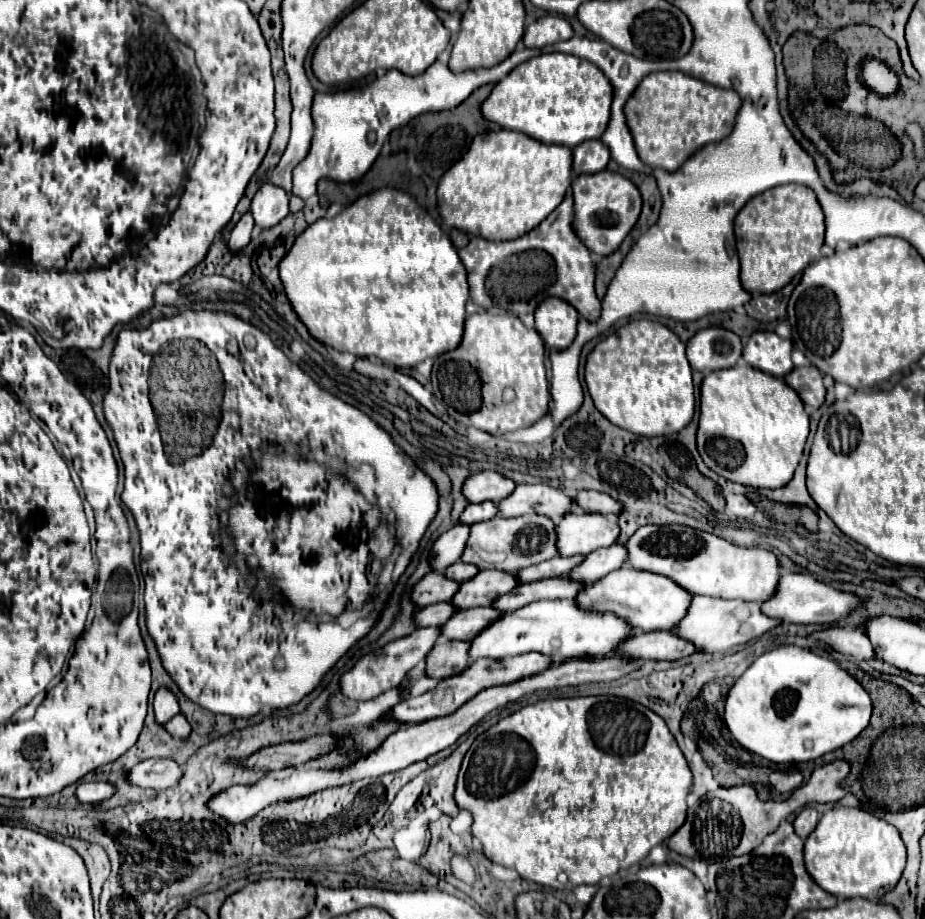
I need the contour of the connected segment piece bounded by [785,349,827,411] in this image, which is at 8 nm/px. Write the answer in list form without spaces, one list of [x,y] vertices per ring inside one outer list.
[[[800,349],[792,353],[794,369],[785,377],[787,385],[791,385],[805,403],[807,411],[815,411],[825,403],[827,389],[823,385],[823,373],[813,365]]]

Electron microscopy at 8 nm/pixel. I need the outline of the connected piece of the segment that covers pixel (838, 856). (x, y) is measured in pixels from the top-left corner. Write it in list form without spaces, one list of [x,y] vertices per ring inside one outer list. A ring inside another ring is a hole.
[[[833,807],[805,841],[805,865],[817,885],[837,897],[881,899],[897,885],[905,869],[905,845],[893,825],[877,819],[867,809]]]

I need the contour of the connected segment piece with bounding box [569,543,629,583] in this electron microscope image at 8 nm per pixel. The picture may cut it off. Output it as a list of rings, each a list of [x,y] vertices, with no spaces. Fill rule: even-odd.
[[[611,545],[607,549],[597,549],[595,553],[589,553],[587,559],[575,567],[569,575],[575,581],[583,581],[583,583],[593,583],[601,577],[605,577],[605,573],[611,573],[613,569],[621,569],[627,561],[629,553],[625,553],[625,545]]]

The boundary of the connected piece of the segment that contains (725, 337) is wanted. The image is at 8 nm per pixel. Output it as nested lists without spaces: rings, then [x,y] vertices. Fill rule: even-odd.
[[[723,327],[697,331],[687,343],[687,359],[695,371],[711,373],[737,365],[743,355],[739,335]]]

